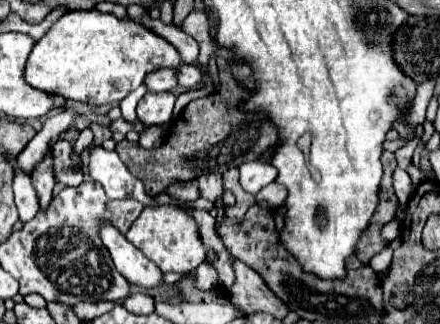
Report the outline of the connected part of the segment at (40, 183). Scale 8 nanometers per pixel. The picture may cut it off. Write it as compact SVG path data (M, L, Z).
M50 155L44 157L44 161L32 171L32 185L38 193L38 201L40 201L40 209L44 211L44 207L48 207L48 203L52 201L52 191L54 191L54 175L52 175L52 159Z

